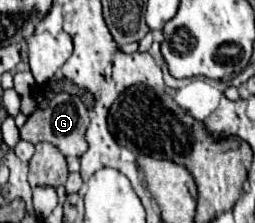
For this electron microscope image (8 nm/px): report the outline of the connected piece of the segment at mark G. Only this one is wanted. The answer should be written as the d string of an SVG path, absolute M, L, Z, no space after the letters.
M59 92L47 108L43 110L35 110L25 126L21 128L21 138L31 142L31 144L39 144L39 142L51 142L55 144L67 158L69 156L81 156L87 150L87 140L85 140L85 132L89 128L89 116L87 116L87 108L81 102L79 96L71 96L67 92Z

